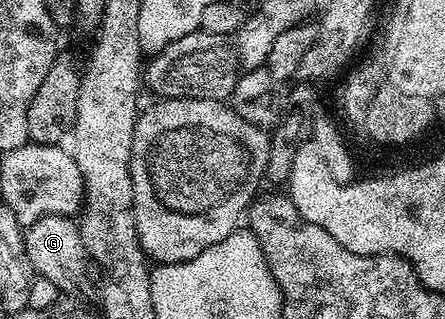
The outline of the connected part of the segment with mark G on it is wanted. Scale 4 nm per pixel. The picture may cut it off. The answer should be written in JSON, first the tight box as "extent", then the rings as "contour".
{"extent":[24,214,94,295],"contour":[[[64,214],[42,216],[34,224],[30,224],[24,231],[24,251],[30,260],[33,271],[39,277],[50,280],[60,289],[61,295],[93,293],[94,278],[88,275],[90,259],[84,251],[80,227],[71,217]]]}

